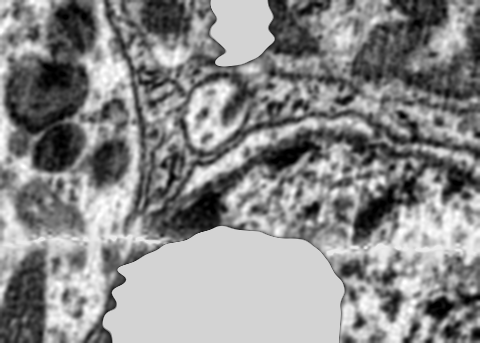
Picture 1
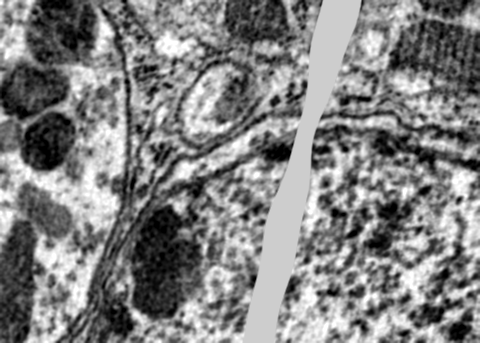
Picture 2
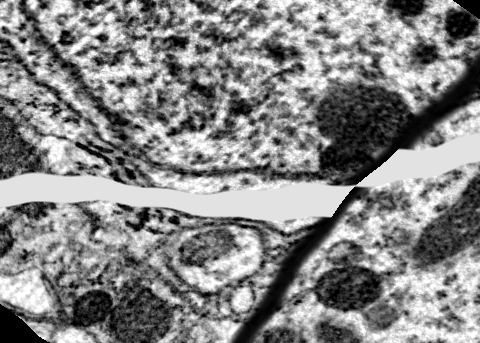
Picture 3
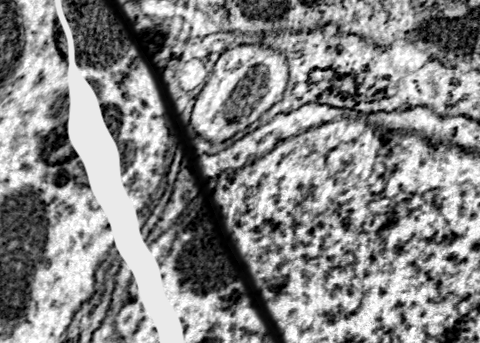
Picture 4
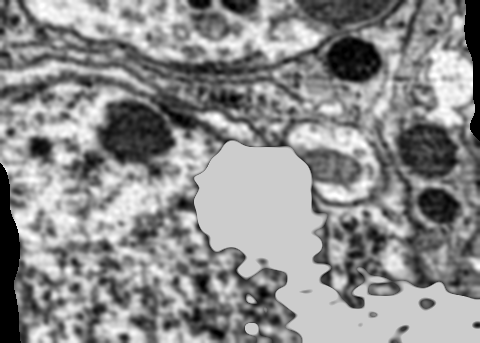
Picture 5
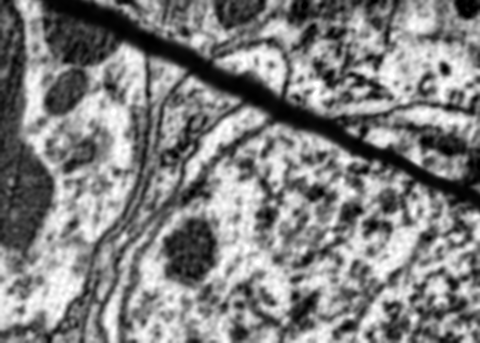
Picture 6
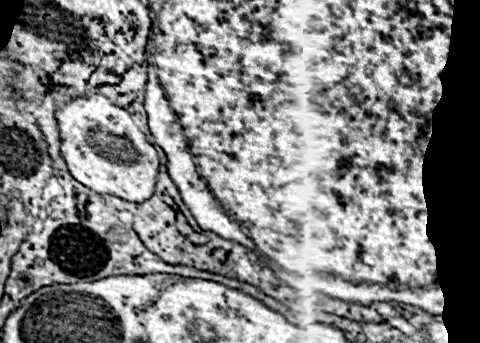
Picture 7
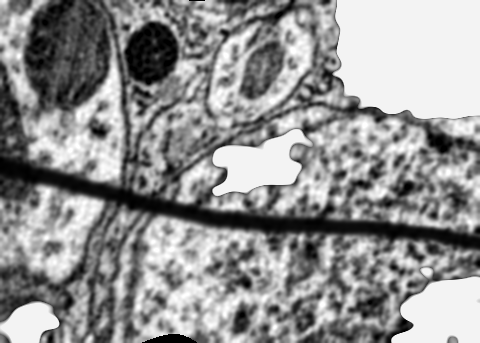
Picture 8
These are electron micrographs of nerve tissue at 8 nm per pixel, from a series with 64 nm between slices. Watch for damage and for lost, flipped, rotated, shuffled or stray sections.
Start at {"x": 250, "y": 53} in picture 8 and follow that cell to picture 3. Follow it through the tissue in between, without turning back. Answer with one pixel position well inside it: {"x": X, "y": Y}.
{"x": 215, "y": 254}

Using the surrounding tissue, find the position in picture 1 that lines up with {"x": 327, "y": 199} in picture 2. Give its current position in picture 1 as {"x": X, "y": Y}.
{"x": 304, "y": 195}

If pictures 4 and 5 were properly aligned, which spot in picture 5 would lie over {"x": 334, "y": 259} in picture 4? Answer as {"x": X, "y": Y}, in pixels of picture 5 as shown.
{"x": 180, "y": 287}

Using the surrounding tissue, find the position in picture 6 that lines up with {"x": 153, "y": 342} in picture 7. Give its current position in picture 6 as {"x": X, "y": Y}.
{"x": 74, "y": 103}

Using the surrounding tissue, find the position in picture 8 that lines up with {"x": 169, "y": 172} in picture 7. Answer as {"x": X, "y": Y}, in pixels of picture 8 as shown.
{"x": 234, "y": 138}

